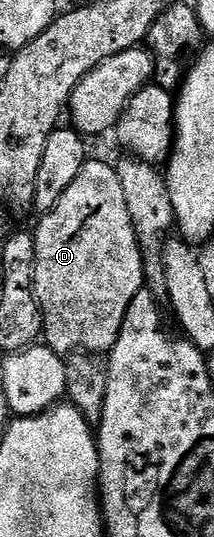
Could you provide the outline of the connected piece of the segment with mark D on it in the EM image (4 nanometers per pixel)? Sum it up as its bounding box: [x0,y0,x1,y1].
[33,158,145,357]

